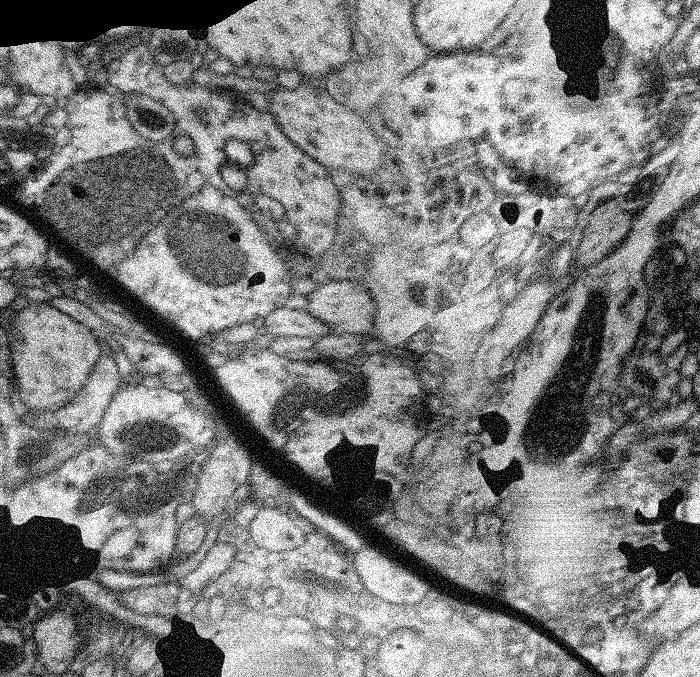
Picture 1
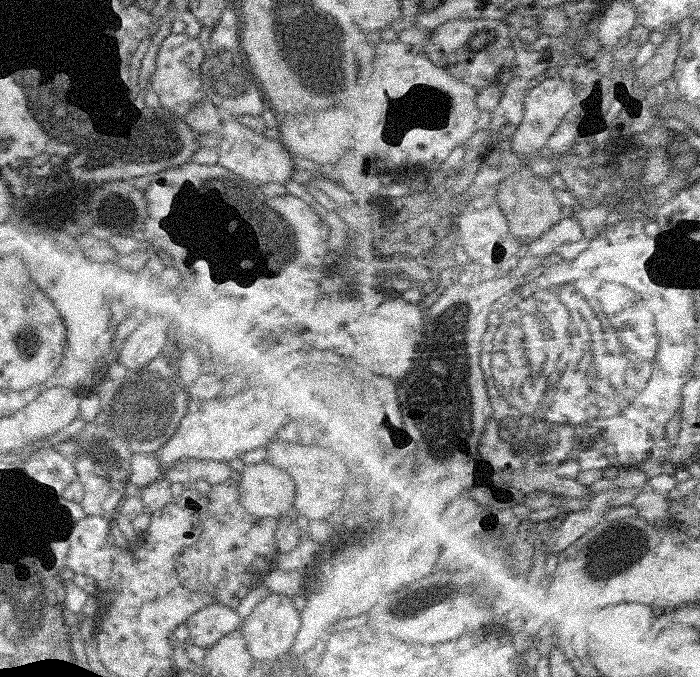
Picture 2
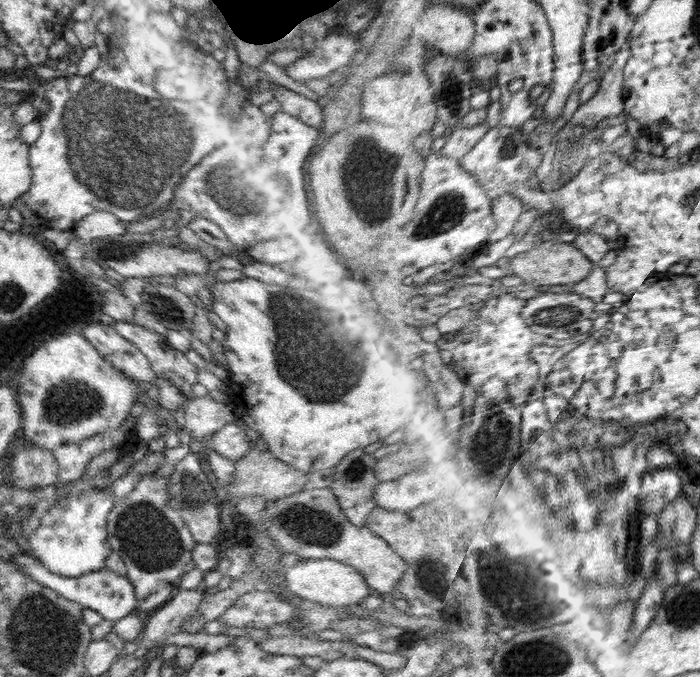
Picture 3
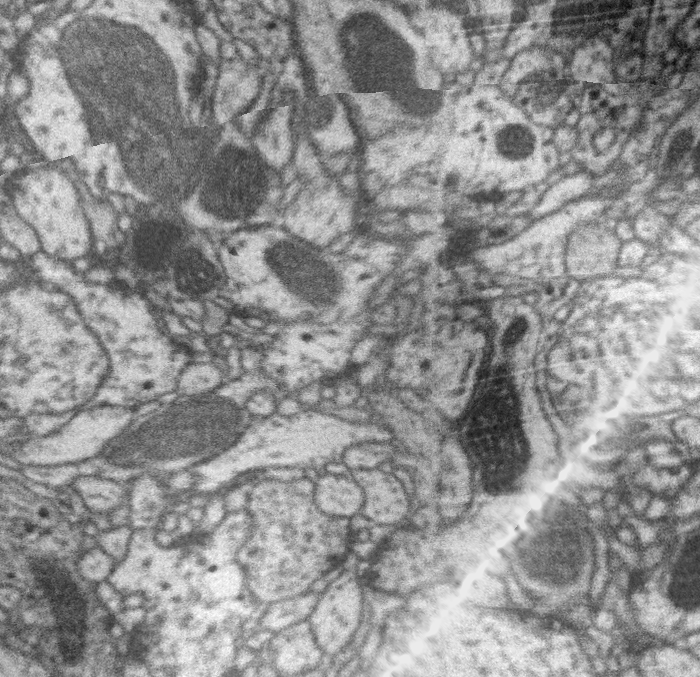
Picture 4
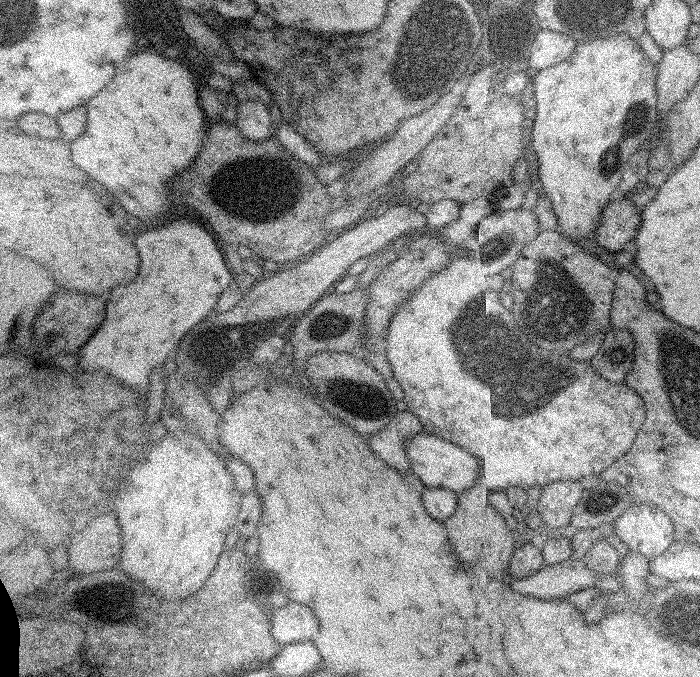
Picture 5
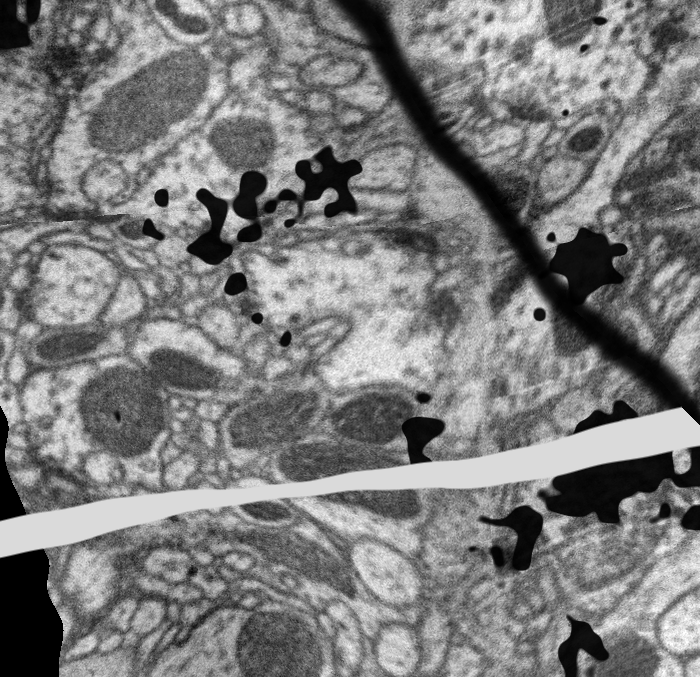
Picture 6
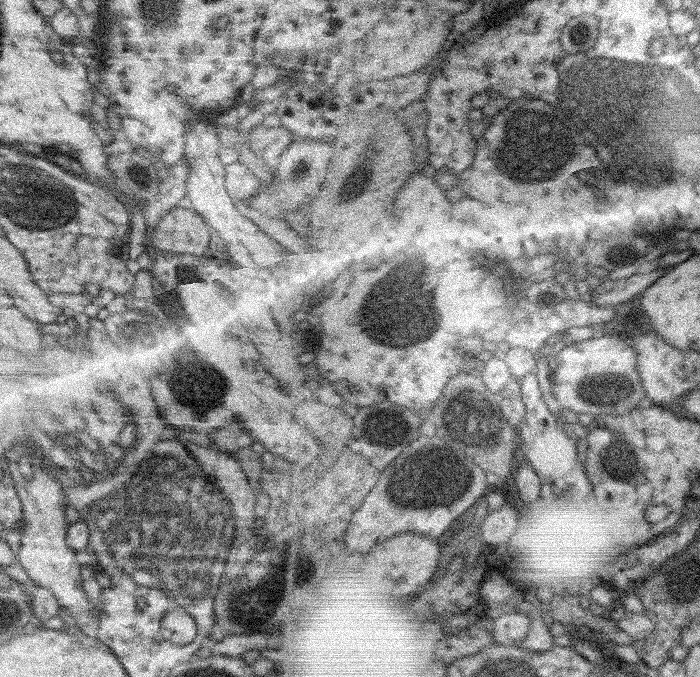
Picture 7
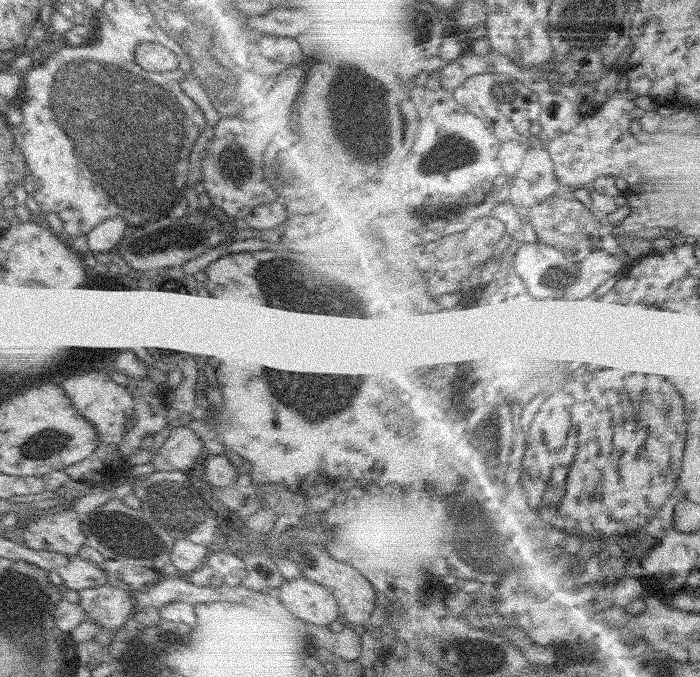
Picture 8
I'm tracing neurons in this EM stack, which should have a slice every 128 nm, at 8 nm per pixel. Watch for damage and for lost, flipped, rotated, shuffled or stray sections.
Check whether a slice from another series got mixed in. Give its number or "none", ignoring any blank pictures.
5

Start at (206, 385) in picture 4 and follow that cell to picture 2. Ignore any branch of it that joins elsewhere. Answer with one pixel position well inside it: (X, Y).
(147, 343)

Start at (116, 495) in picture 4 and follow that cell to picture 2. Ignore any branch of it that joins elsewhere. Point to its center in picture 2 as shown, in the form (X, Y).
(49, 472)

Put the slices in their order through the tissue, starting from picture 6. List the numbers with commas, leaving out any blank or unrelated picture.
6, 1, 7, 3, 8, 2, 4

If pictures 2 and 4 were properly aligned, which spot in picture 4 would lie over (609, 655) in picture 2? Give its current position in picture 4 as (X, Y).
(677, 674)

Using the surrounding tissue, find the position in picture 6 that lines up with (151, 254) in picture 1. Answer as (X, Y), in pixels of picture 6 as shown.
(189, 157)

